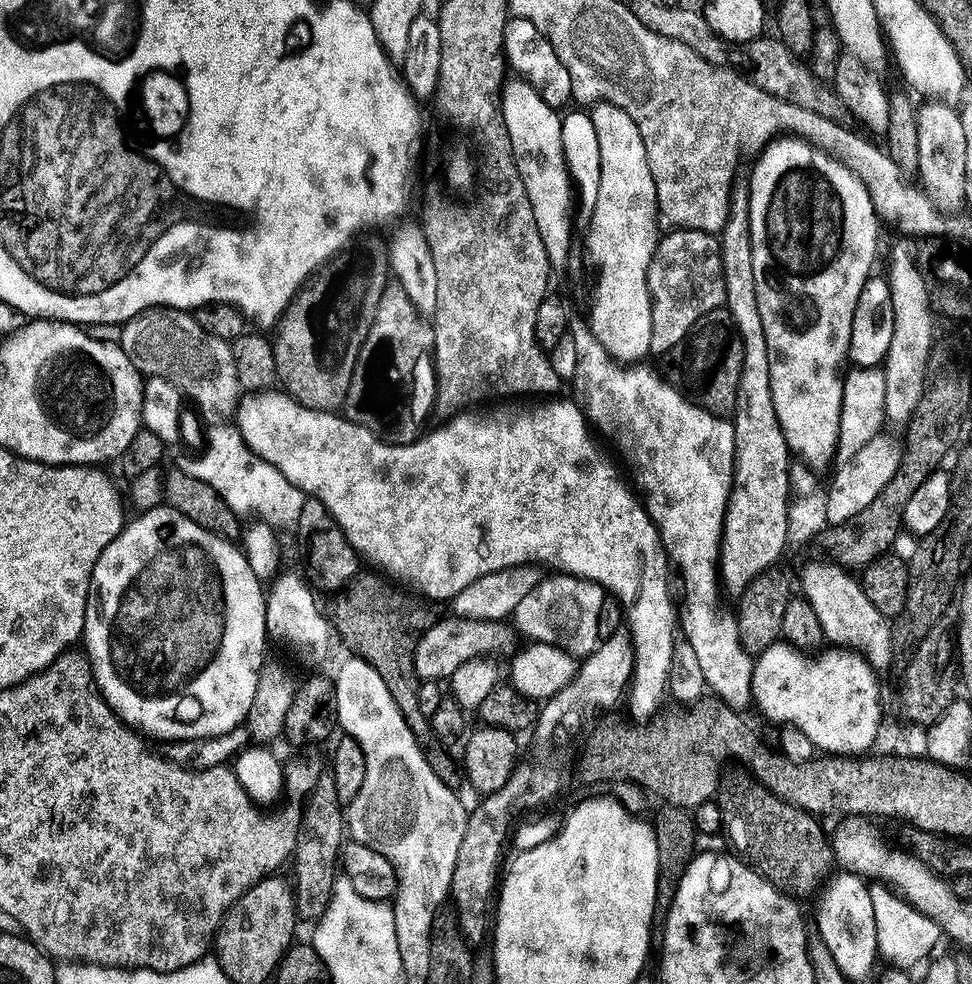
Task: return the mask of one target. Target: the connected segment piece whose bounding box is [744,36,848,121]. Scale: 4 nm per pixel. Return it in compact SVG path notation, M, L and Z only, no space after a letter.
M763 36L747 45L744 52L752 66L752 81L764 93L786 101L788 105L813 111L818 117L830 121L841 121L847 115L847 108L835 89L817 78L811 67L803 59L795 56L782 40Z

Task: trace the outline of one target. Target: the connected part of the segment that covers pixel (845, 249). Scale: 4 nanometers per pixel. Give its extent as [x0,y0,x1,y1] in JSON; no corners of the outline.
[749,136,882,465]

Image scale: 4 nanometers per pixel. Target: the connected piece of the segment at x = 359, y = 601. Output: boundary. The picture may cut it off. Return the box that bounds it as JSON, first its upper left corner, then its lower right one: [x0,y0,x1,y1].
[334,576,478,806]

